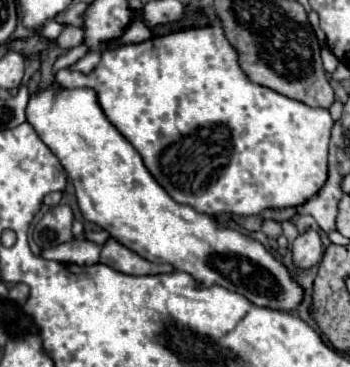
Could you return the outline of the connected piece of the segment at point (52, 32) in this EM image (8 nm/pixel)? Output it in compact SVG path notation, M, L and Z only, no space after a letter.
M51 20L51 22L47 22L47 24L45 24L45 28L41 30L41 36L49 38L49 40L55 40L55 38L63 32L63 28L65 28L65 24Z

